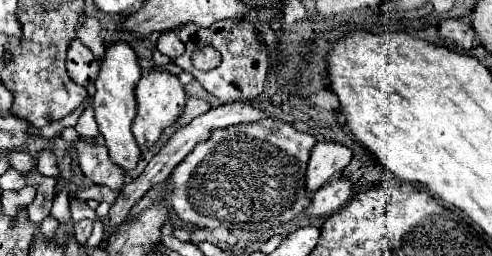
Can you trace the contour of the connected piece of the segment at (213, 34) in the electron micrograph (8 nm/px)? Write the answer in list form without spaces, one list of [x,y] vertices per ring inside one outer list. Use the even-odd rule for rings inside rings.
[[[238,17],[218,21],[210,27],[194,27],[186,25],[182,27],[182,43],[186,45],[186,51],[182,57],[174,59],[174,63],[194,75],[194,79],[216,99],[222,103],[234,103],[234,101],[254,101],[262,95],[264,91],[264,79],[268,73],[268,53],[266,49],[258,43],[258,33],[254,29],[254,23],[250,17]],[[209,44],[222,53],[222,63],[214,71],[196,71],[196,67],[190,61],[190,55],[196,45]]]

